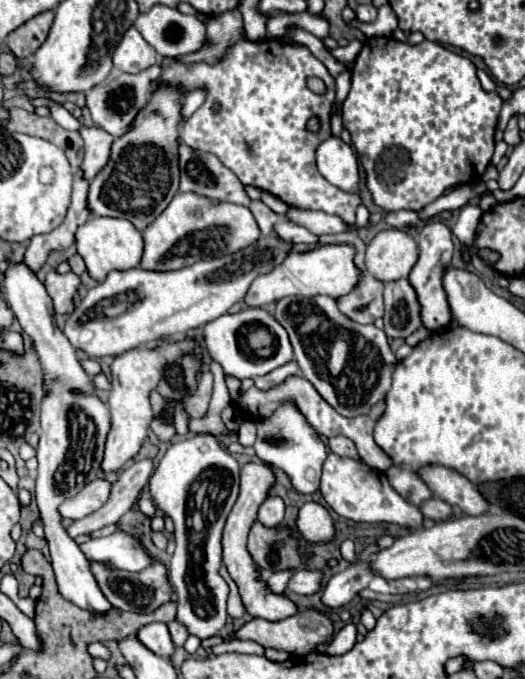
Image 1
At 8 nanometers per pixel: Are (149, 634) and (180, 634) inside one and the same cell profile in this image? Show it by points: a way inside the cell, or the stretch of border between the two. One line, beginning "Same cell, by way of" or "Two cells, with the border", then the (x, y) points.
Two cells, with the border (167, 625), (175, 649)

